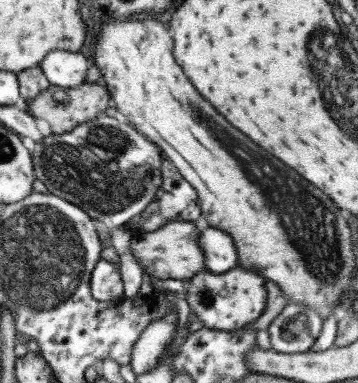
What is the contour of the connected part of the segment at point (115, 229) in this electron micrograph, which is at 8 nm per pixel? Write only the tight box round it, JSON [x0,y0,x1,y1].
[21,112,162,298]

